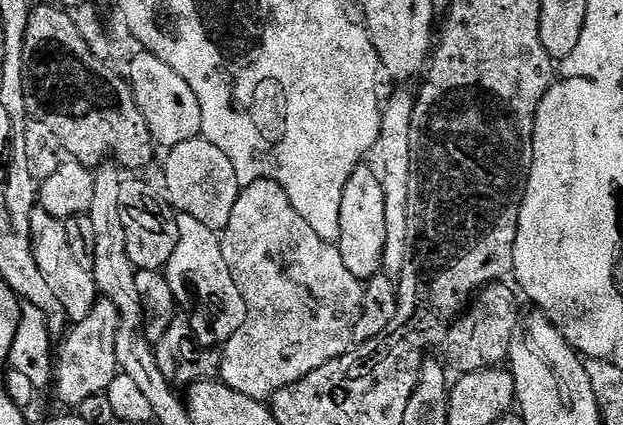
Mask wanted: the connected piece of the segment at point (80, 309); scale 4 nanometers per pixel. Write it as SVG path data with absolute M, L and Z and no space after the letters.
M34 208L31 212L31 240L35 252L35 264L39 264L39 272L43 272L51 292L59 296L59 304L63 304L70 323L76 324L87 320L91 308L99 297L97 281L93 278L93 271L83 268L83 264L79 264L79 260L75 260L75 255L71 253L64 221L51 216L45 210Z

